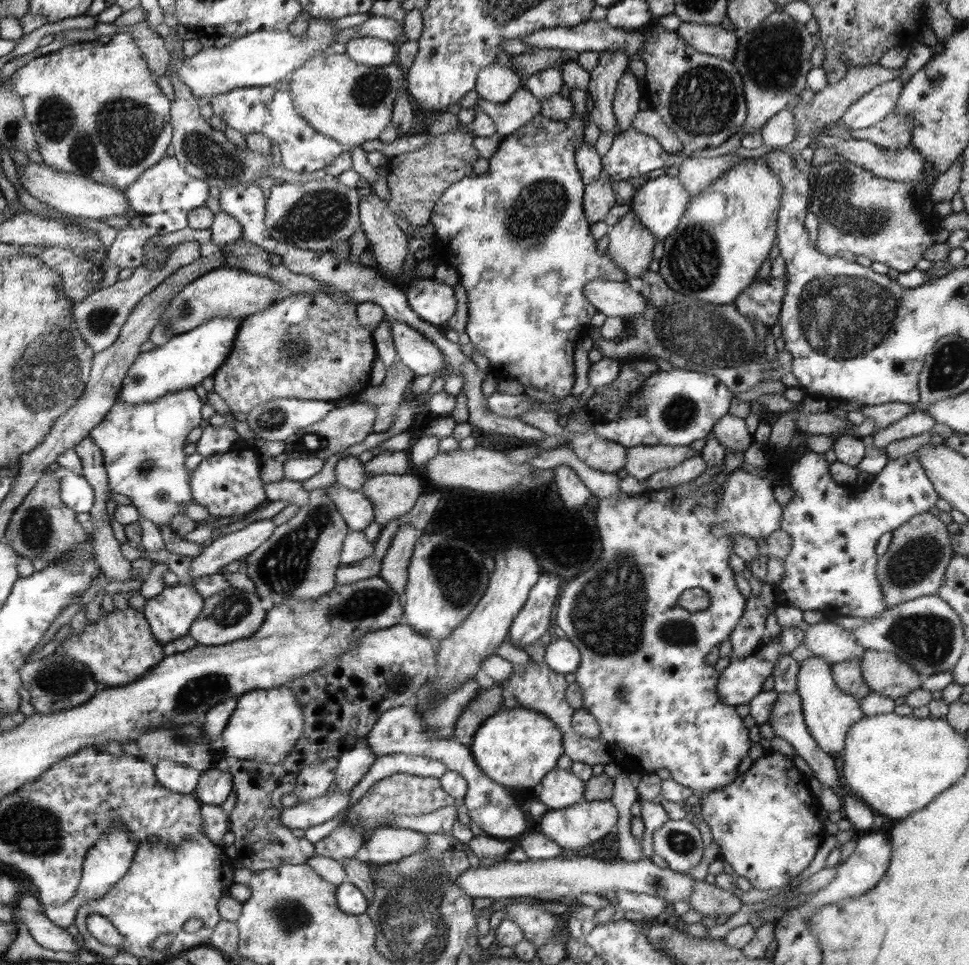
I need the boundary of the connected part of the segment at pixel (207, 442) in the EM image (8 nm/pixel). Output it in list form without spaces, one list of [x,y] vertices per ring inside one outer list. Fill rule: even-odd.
[[[208,425],[203,428],[201,437],[195,442],[196,452],[204,457],[222,454],[235,448],[241,441],[242,438],[232,427]]]

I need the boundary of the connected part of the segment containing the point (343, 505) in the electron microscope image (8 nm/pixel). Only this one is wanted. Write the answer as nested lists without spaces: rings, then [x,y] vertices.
[[[334,485],[329,491],[329,500],[337,506],[342,518],[349,525],[350,532],[364,531],[366,526],[374,521],[374,505],[362,491]]]

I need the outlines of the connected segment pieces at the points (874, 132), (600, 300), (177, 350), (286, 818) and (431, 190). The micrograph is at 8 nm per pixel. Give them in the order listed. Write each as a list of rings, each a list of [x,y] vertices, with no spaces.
[[[895,112],[868,128],[850,130],[850,134],[854,139],[868,140],[888,150],[900,150],[911,145],[909,118]]]
[[[591,280],[584,287],[584,294],[598,310],[607,317],[622,317],[628,320],[642,314],[647,307],[646,297],[633,290],[628,282]]]
[[[213,318],[188,333],[175,335],[168,343],[158,344],[150,352],[142,352],[124,378],[119,402],[138,405],[157,402],[170,393],[192,389],[205,378],[213,377],[233,351],[238,329],[244,318]]]
[[[338,789],[326,793],[324,797],[315,798],[293,807],[284,808],[280,813],[280,824],[288,830],[318,826],[332,820],[340,814],[350,800],[350,793],[341,793]]]
[[[460,123],[454,131],[432,136],[432,141],[420,150],[389,157],[384,166],[392,197],[385,201],[391,212],[405,216],[412,227],[430,223],[434,205],[442,193],[473,172],[472,165],[480,157],[479,152],[473,147],[474,138],[473,126]]]

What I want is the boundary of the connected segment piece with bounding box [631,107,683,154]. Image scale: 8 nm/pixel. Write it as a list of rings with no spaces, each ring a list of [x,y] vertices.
[[[653,109],[639,110],[632,121],[631,129],[644,135],[656,138],[668,152],[680,153],[683,145],[671,132],[662,117]]]

